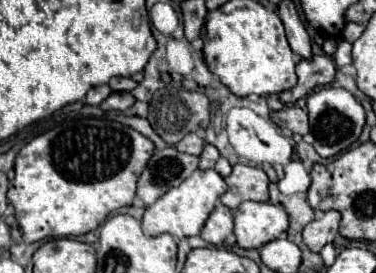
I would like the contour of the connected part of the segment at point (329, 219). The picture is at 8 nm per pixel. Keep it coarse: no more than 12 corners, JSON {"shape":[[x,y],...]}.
{"shape":[[323,211],[303,229],[315,253],[339,234],[337,211]]}

